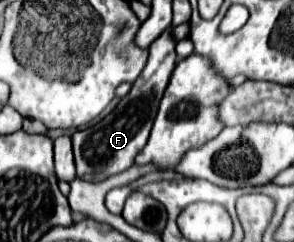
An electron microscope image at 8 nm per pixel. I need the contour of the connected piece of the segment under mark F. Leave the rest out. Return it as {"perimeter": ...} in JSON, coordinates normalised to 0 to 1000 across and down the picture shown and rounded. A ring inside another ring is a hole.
{"perimeter":[[[558,128],[510,186],[510,236],[503,236],[503,260],[497,260],[483,310],[456,335],[449,376],[401,426],[401,442],[367,483],[333,500],[320,525],[259,541],[245,558],[259,715],[272,740],[340,756],[340,748],[354,748],[381,723],[401,723],[456,682],[463,640],[490,616],[490,599],[503,583],[503,558],[510,558],[510,533],[517,533],[517,508],[524,508],[524,483],[537,459],[537,426],[578,335],[585,285],[605,252],[592,186],[599,178],[592,178],[578,128]]]}

